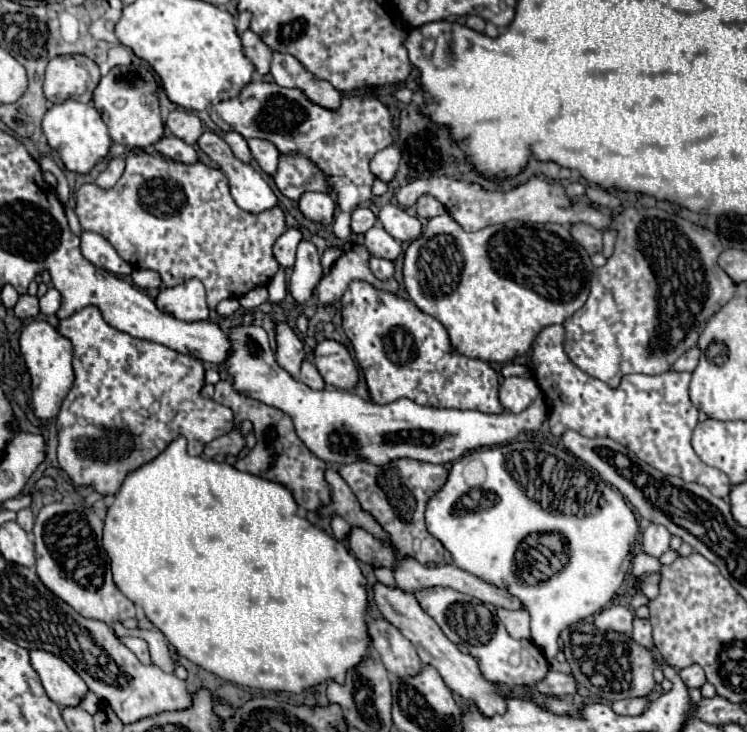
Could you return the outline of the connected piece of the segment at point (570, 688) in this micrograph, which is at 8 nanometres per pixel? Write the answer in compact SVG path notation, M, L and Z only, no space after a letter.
M549 671L547 677L543 681L537 683L537 689L543 695L555 695L555 697L565 697L565 695L573 695L577 693L577 683L571 675L559 673L559 671Z

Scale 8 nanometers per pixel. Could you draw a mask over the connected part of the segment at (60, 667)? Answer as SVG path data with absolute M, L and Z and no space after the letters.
M31 651L31 663L51 701L55 701L61 709L81 705L89 687L61 657L47 651Z

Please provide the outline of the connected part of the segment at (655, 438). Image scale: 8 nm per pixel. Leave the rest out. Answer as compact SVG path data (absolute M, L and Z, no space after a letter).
M551 325L543 329L533 343L533 373L545 395L549 407L551 433L561 437L561 425L573 429L585 437L611 437L625 445L641 461L659 469L665 475L681 477L689 483L707 487L717 497L727 497L731 491L729 477L705 465L691 449L693 429L697 425L699 411L687 397L687 375L667 371L663 375L627 375L619 389L611 389L607 383L583 373L563 351L563 327Z

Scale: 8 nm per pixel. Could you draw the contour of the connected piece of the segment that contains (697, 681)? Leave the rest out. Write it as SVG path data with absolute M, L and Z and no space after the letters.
M691 665L679 671L683 683L687 685L687 689L701 689L705 685L705 673L699 665Z

